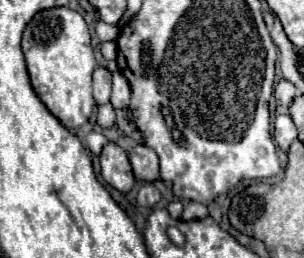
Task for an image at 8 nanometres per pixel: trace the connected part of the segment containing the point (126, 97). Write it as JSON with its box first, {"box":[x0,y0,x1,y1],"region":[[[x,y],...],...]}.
{"box":[110,76,130,108],"region":[[[114,76],[114,86],[112,86],[112,98],[110,98],[114,108],[128,108],[130,104],[130,86],[124,76]]]}

